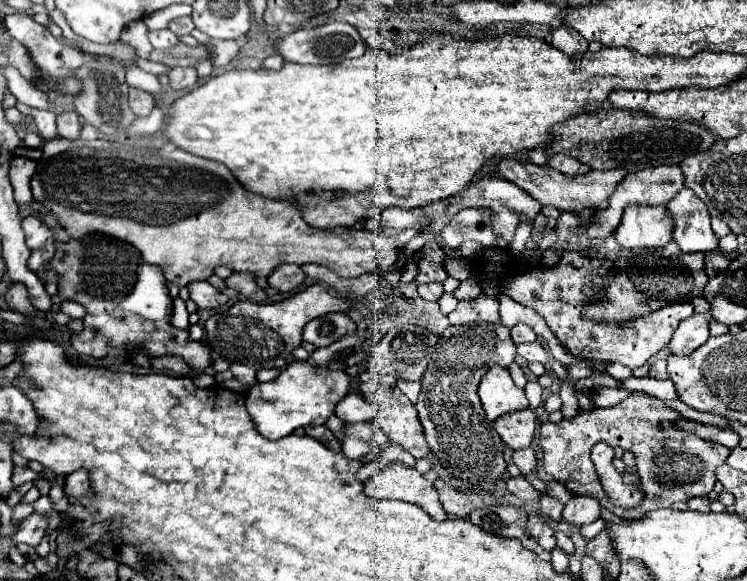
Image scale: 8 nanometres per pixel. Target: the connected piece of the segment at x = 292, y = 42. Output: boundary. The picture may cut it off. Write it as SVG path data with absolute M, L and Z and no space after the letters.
M331 22L323 24L319 28L305 28L289 34L287 38L279 40L279 54L287 62L297 62L297 64L337 64L345 58L357 58L367 50L365 40L357 32L355 26L345 24L345 22Z

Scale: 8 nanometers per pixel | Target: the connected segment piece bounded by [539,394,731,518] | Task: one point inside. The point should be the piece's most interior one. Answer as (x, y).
(673, 465)

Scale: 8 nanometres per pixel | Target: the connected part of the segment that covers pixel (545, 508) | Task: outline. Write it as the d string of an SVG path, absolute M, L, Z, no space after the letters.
M541 496L539 500L539 510L545 518L549 520L561 520L561 512L563 512L563 504L557 500L557 498L551 498L551 496Z

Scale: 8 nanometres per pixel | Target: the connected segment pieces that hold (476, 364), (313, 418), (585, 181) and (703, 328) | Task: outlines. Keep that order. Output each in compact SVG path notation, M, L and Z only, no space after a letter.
M467 324L467 326L449 326L437 340L433 356L429 360L429 368L421 380L421 392L417 400L417 412L419 422L423 426L425 440L433 452L433 456L447 468L455 478L461 478L469 482L471 486L481 486L495 482L497 478L503 478L507 472L505 460L503 460L503 448L499 434L495 428L491 428L485 410L481 408L481 400L477 396L477 386L481 378L487 372L487 366L503 366L509 368L515 360L515 344L511 340L509 328L503 324Z
M291 362L275 380L271 382L257 382L245 398L247 412L253 416L257 430L269 438L279 440L293 434L297 428L303 426L319 426L325 424L327 418L335 412L337 402L349 392L349 376L337 370L313 368L305 362Z
M501 158L501 162L497 164L497 174L517 184L525 192L529 192L543 206L553 206L553 208L559 208L561 212L577 212L577 208L583 208L585 204L593 204L597 210L605 208L609 196L613 194L613 188L617 188L617 182L623 180L627 172L615 168L615 170L591 170L583 176L565 176L551 166L537 166L537 164L519 162L513 158Z
M709 312L693 314L689 320L683 320L669 342L669 350L673 354L691 354L695 348L707 342L709 338Z

